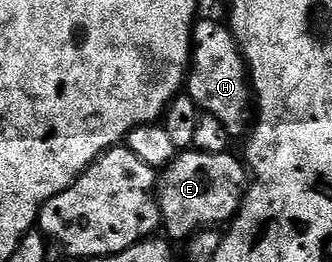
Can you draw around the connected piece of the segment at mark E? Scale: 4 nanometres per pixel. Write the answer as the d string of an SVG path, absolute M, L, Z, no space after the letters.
M196 149L179 153L174 161L161 171L158 189L158 203L162 208L162 226L171 234L169 237L189 240L203 230L218 228L218 225L229 223L238 213L248 189L248 167L241 157L234 152L225 154L205 154Z

